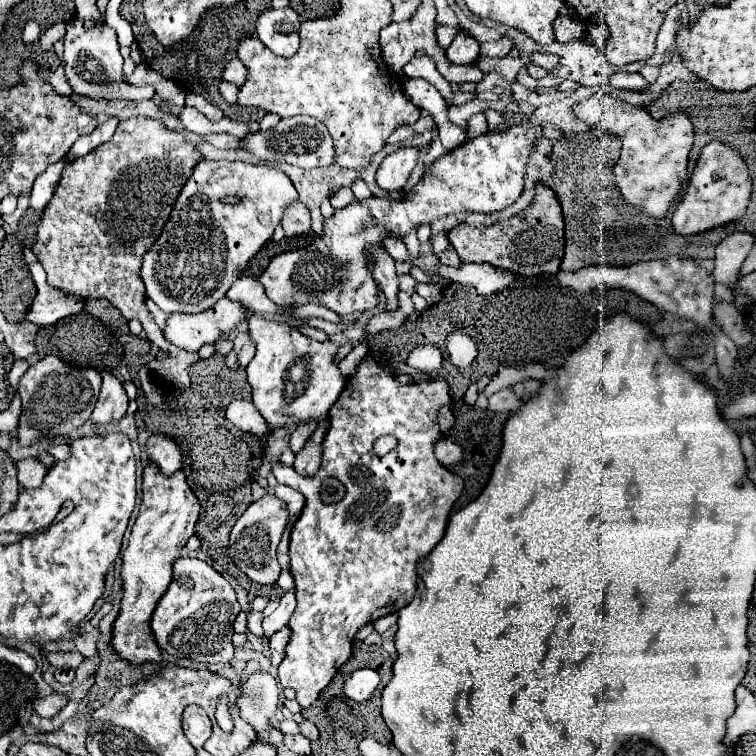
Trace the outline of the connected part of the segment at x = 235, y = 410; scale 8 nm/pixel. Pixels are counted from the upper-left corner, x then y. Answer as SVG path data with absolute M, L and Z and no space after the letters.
M233 401L227 407L227 419L233 421L235 427L265 439L267 425L265 425L265 419L261 417L261 413L255 409L253 403L249 403L249 401Z

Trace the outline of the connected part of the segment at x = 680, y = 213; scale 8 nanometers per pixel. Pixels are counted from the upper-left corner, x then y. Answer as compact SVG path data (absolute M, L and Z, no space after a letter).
M711 141L701 149L687 193L673 209L673 229L677 233L705 233L741 219L743 211L749 205L751 183L753 181L747 175L747 165L741 159L741 155L719 141Z

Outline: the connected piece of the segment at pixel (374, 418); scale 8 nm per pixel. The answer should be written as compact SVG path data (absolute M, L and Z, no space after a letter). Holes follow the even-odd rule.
M365 357L357 373L347 379L343 393L329 411L329 421L331 425L323 441L323 463L313 477L303 477L293 467L283 467L281 463L275 463L273 467L279 483L303 491L307 499L305 509L291 531L289 555L297 591L297 609L289 621L293 635L285 649L287 655L279 665L281 687L293 689L297 703L305 709L351 657L351 643L359 627L411 603L417 591L415 563L427 557L443 539L449 511L463 493L463 479L447 471L435 457L435 443L449 433L449 427L453 427L455 421L451 389L445 379L399 385L389 371L381 369L371 357ZM381 435L395 435L399 445L385 457L375 457L373 441ZM327 477L337 477L347 487L345 499L335 505L325 505L321 501L321 483Z

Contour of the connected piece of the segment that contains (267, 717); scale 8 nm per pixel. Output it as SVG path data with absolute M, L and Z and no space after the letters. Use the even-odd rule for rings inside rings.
M257 671L247 677L237 697L241 719L245 719L257 733L257 741L271 727L277 727L275 711L279 709L279 683L267 671ZM261 685L261 687L253 687Z

